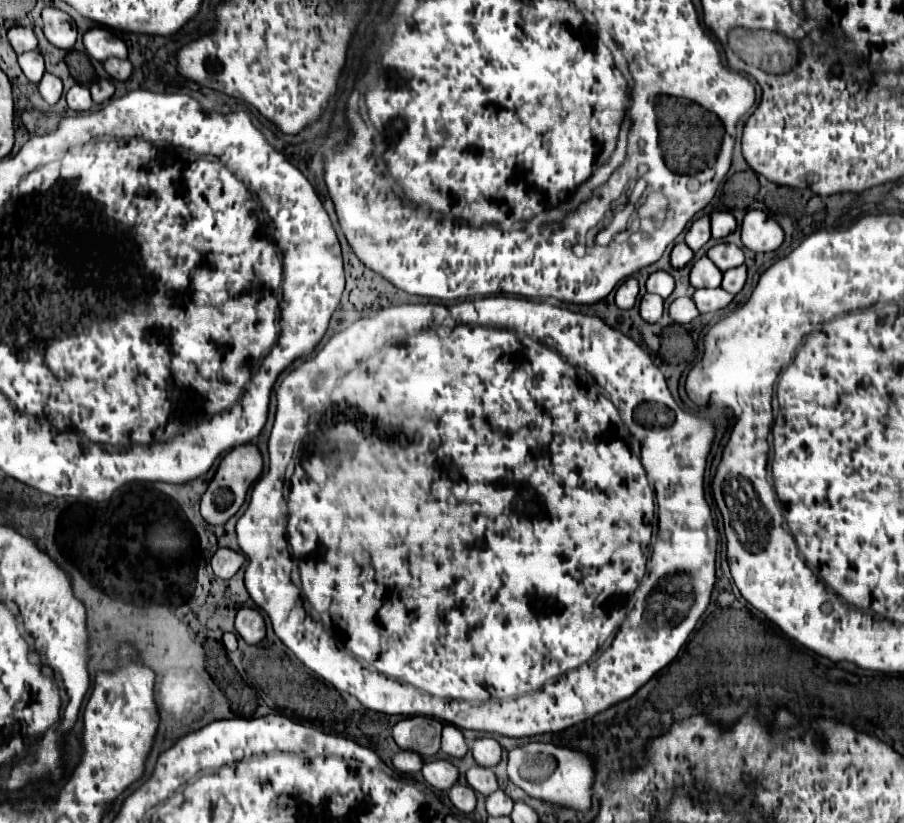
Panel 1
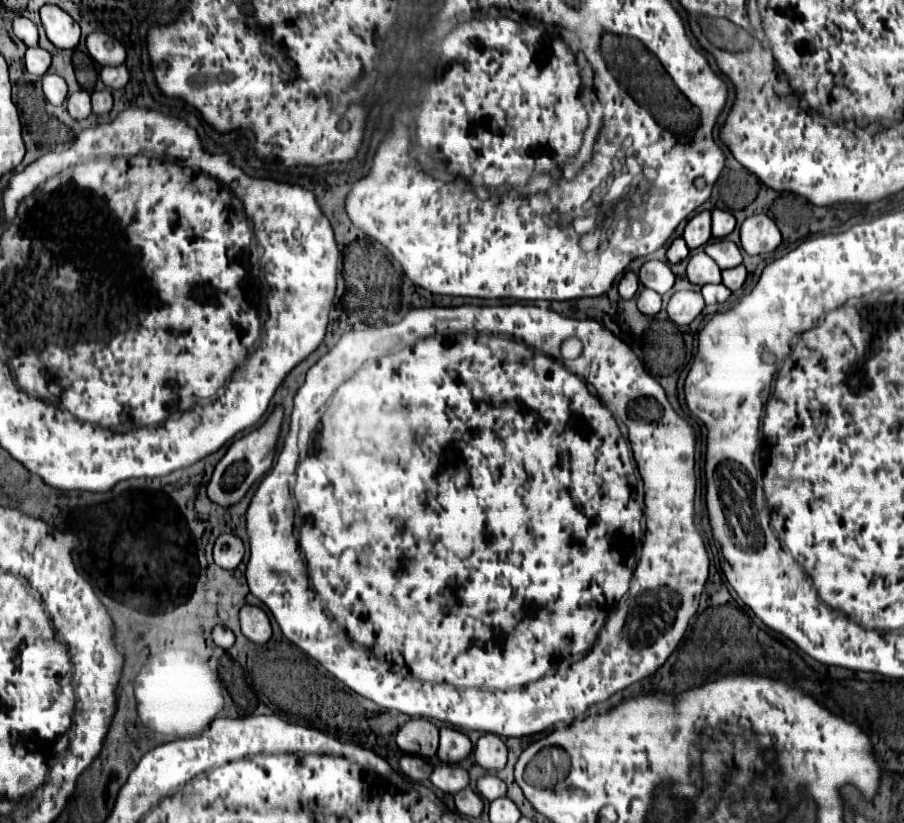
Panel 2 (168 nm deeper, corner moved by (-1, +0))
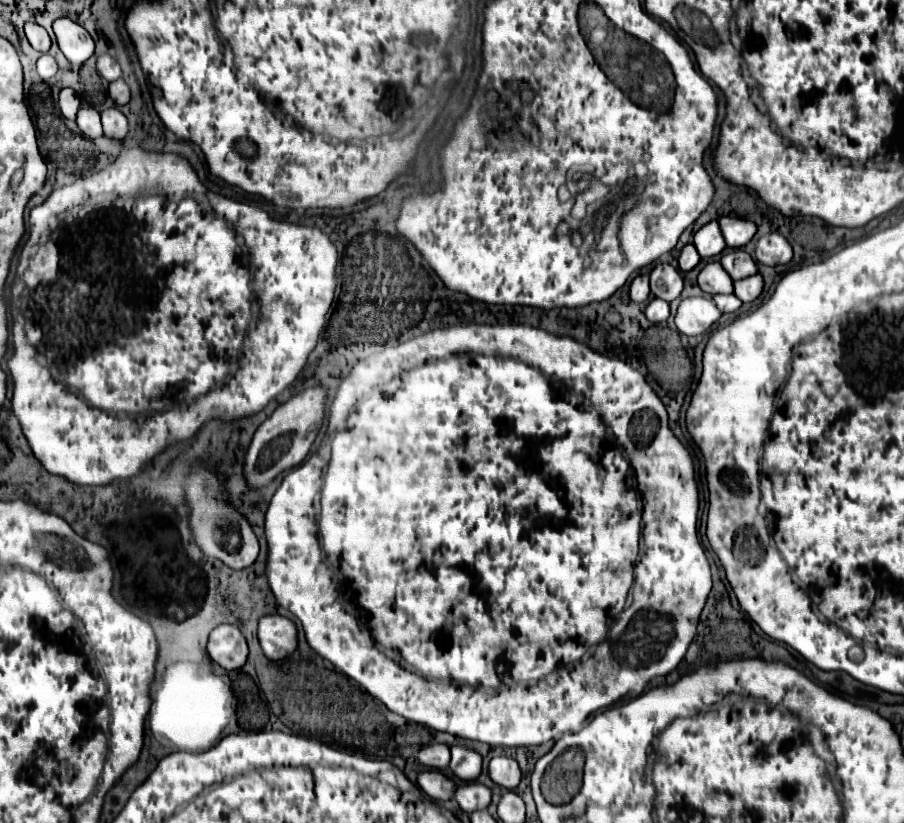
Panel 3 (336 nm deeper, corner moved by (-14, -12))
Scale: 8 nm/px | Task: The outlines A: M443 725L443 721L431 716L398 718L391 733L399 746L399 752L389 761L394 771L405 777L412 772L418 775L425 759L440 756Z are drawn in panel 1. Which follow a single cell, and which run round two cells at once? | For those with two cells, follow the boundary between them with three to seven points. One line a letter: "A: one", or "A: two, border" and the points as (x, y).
A: two, border (399, 749), (415, 751), (425, 758)

